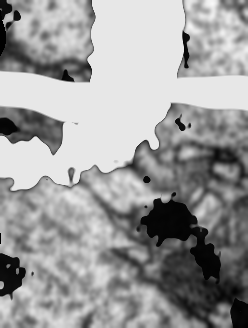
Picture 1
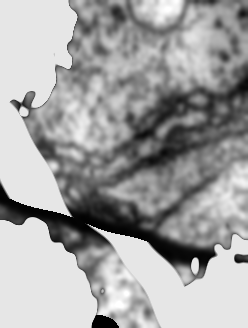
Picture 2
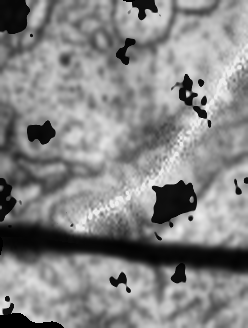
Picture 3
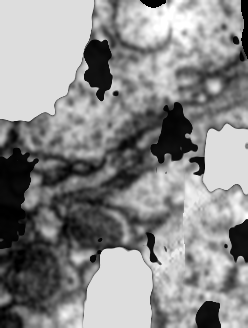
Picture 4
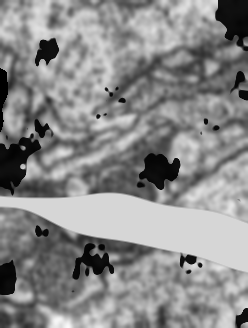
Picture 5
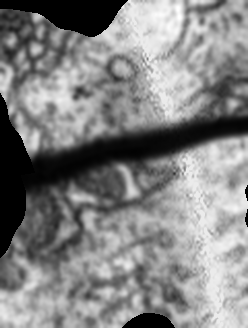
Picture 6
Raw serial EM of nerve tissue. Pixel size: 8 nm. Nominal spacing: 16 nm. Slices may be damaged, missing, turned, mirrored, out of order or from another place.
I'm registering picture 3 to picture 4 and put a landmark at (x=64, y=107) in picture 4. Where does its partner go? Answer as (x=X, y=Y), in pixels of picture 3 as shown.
(x=62, y=109)

